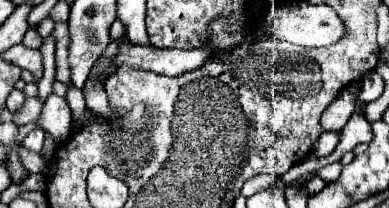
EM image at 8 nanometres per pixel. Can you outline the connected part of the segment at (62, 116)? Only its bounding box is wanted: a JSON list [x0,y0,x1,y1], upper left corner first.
[39,93,71,145]

